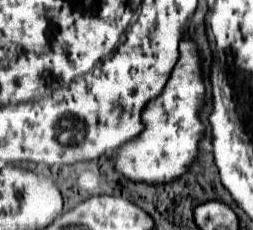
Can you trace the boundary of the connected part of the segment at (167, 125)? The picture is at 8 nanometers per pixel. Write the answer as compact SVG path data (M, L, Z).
M183 39L179 49L181 49L179 63L173 69L163 89L163 95L147 103L147 107L143 109L145 131L135 141L129 141L113 155L115 169L131 181L167 183L183 175L187 171L187 165L197 155L197 145L203 133L203 123L197 119L197 109L203 103L205 87L199 71L197 45L191 39Z

